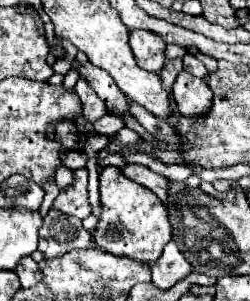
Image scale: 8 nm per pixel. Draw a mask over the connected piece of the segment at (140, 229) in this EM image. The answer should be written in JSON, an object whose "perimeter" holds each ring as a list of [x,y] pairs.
{"perimeter":[[[106,166],[100,172],[100,208],[102,214],[92,236],[96,246],[104,252],[154,264],[160,258],[162,248],[172,240],[166,206],[150,190],[126,180],[116,166]]]}

